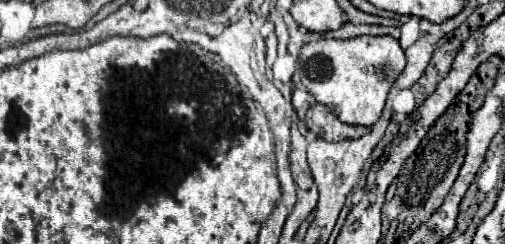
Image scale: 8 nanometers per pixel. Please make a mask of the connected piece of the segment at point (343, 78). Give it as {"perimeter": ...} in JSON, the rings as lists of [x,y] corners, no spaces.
{"perimeter":[[[390,35],[352,39],[318,39],[300,49],[298,71],[304,87],[348,125],[372,127],[384,109],[386,95],[406,65],[400,43]]]}

